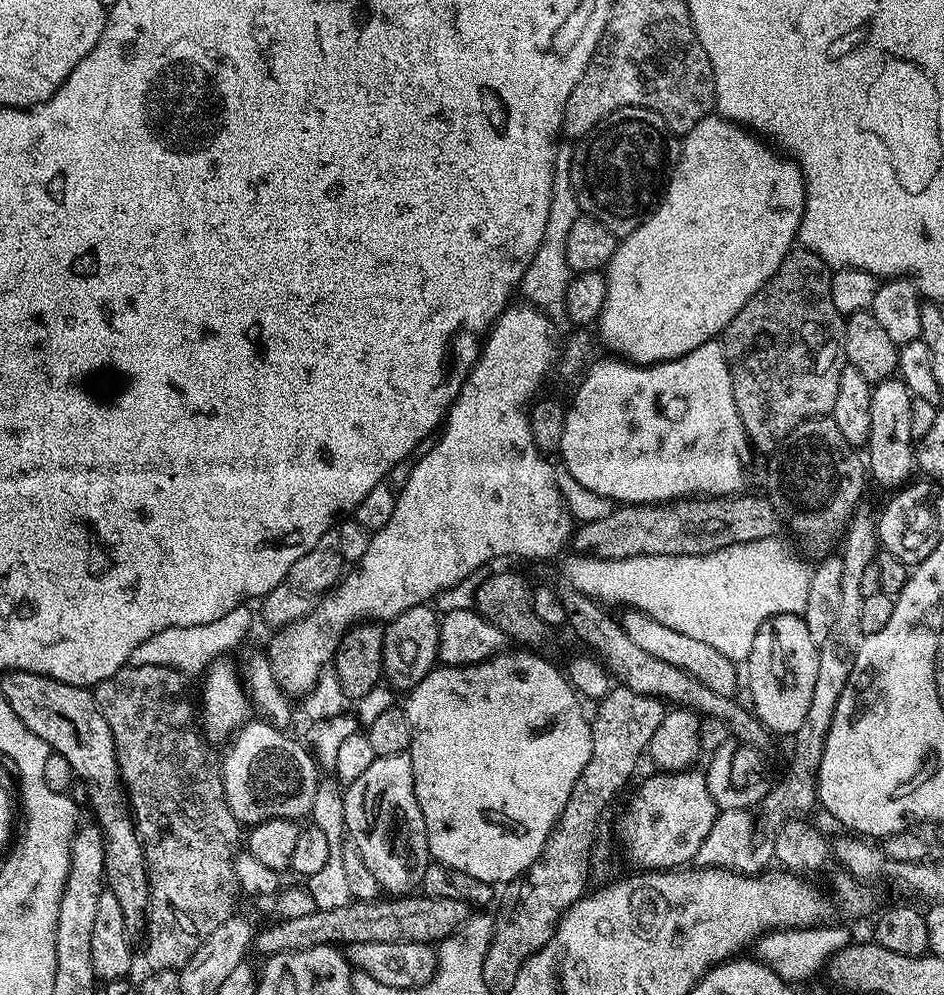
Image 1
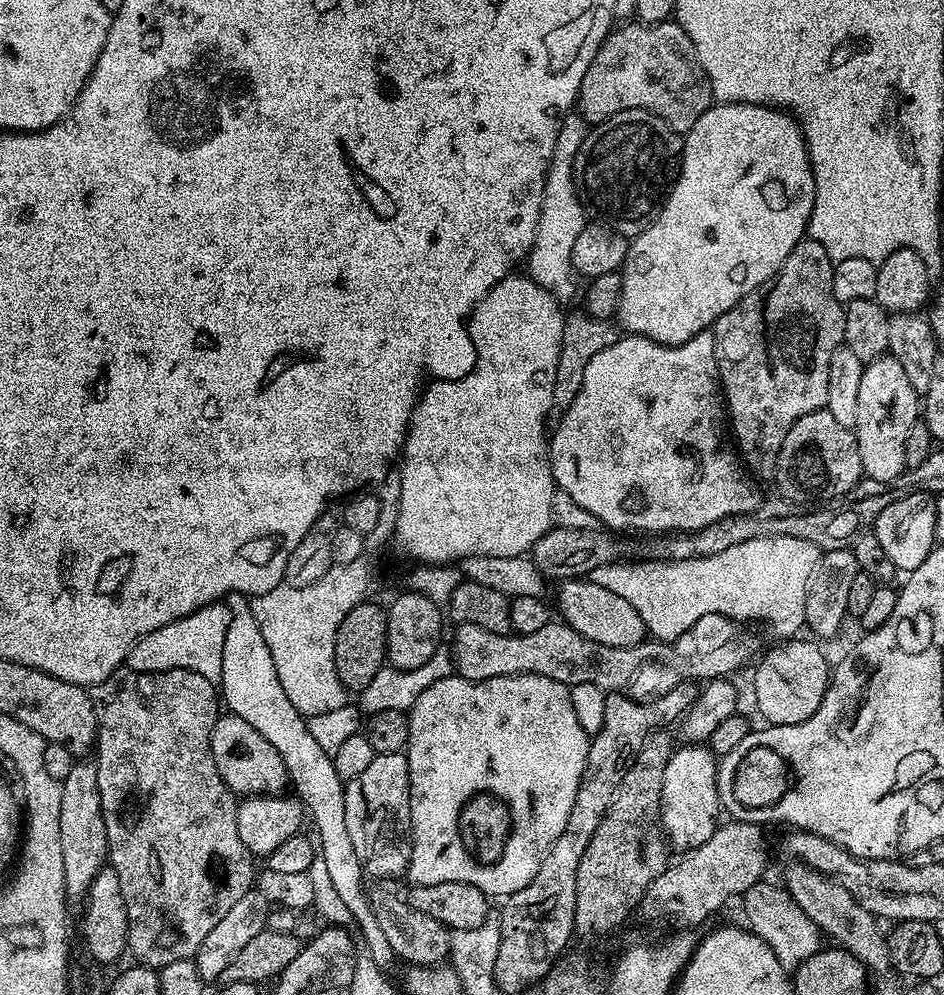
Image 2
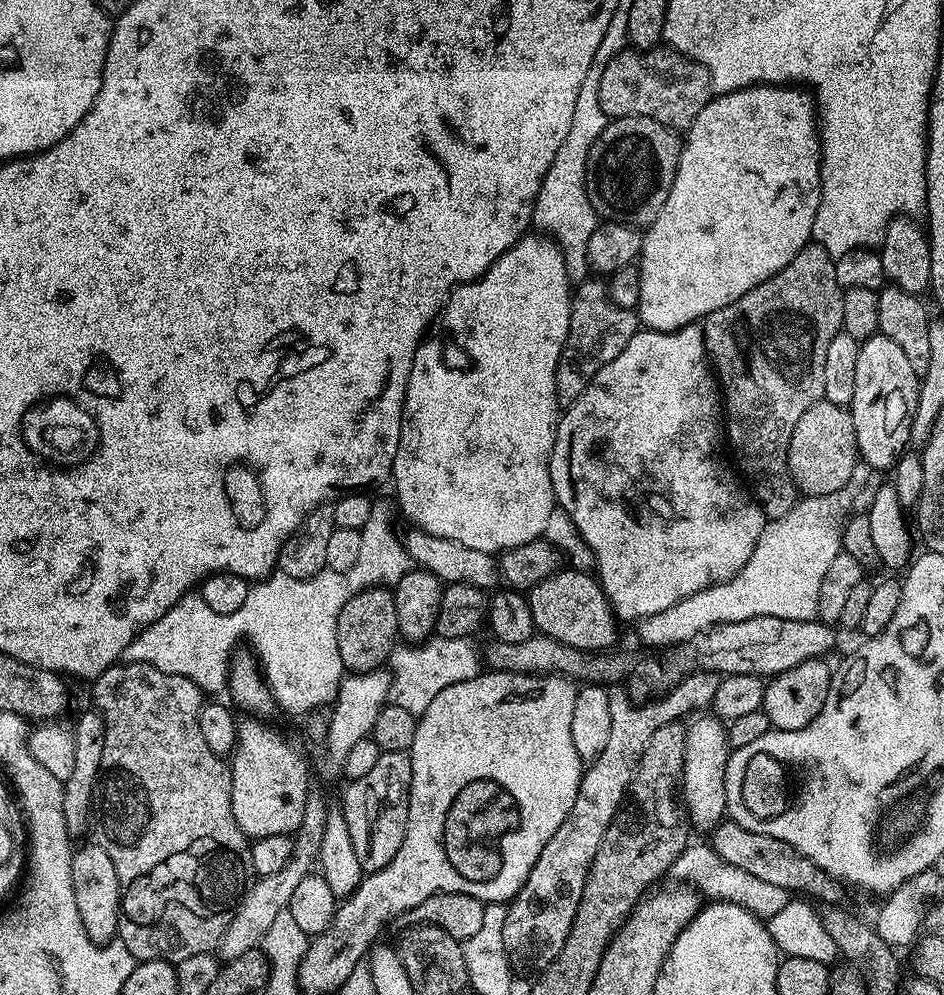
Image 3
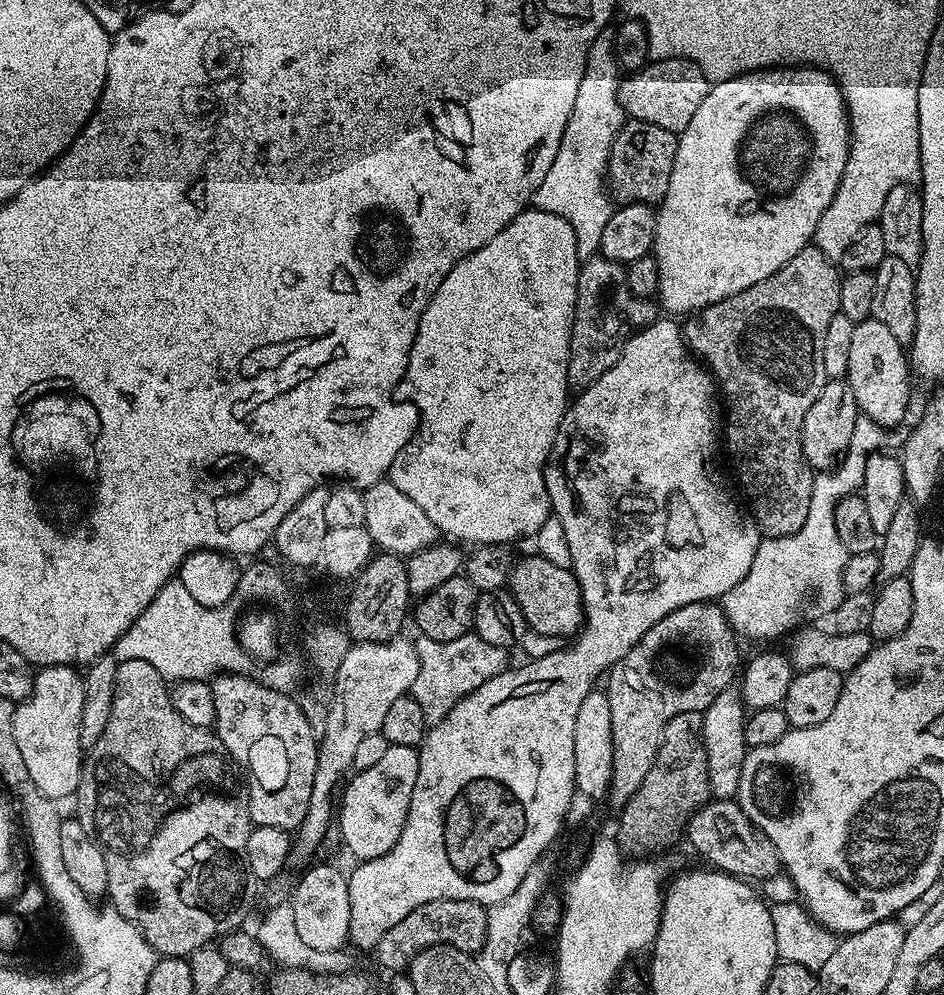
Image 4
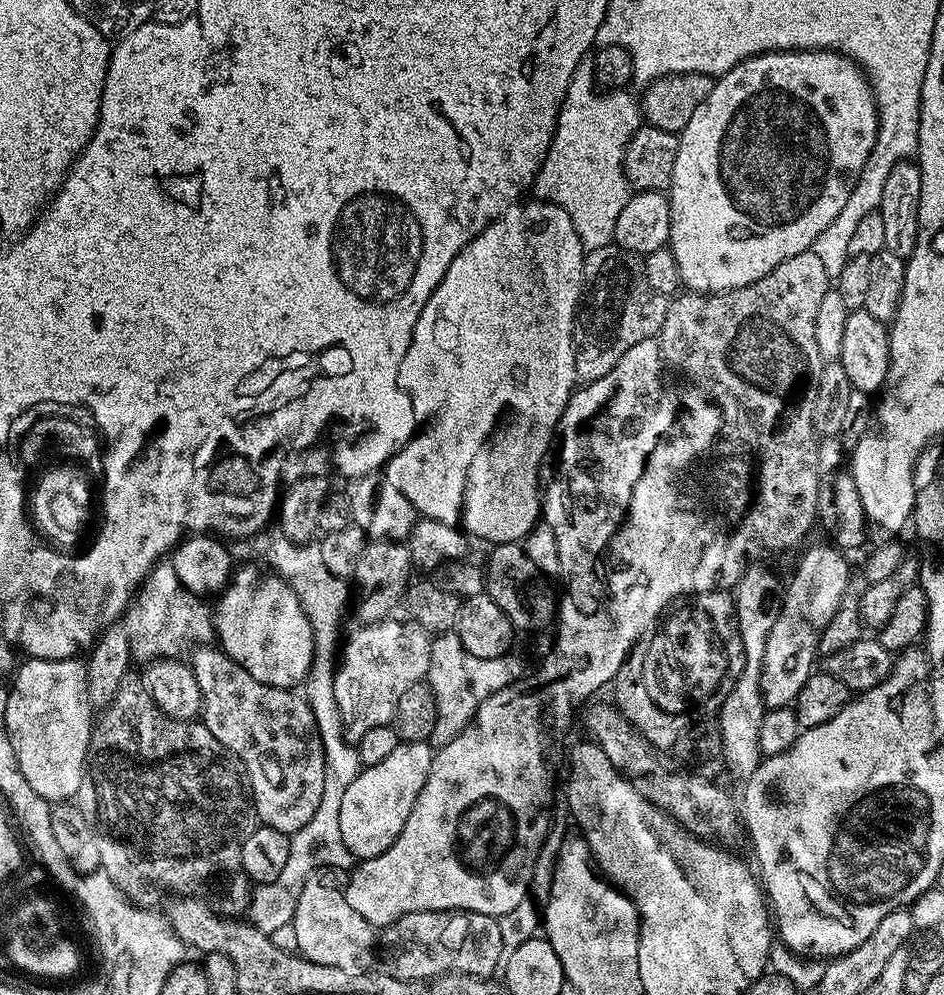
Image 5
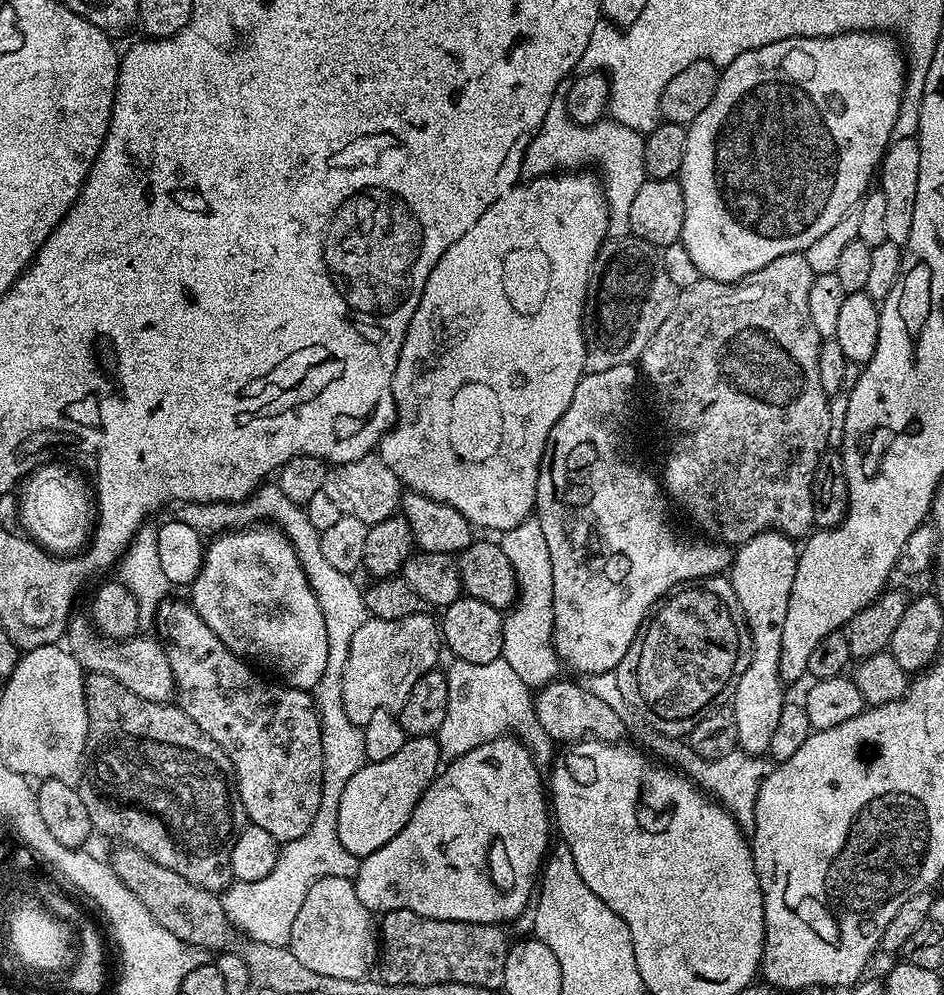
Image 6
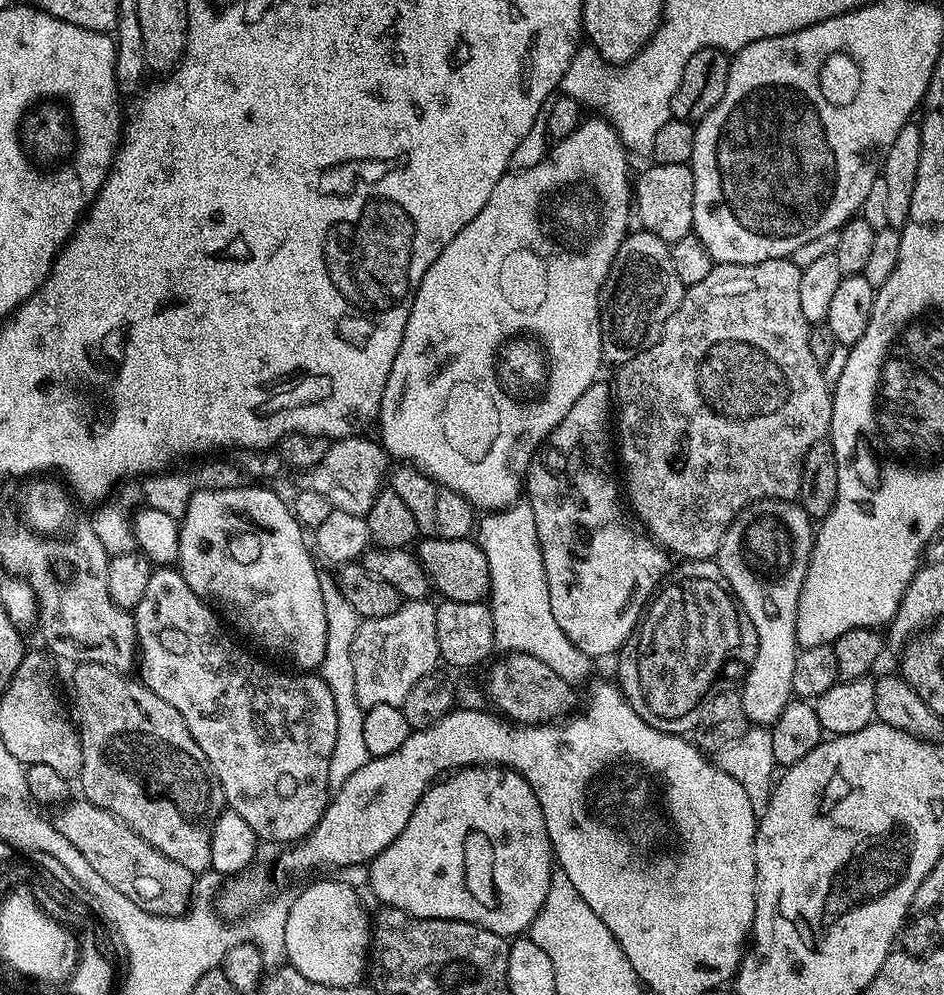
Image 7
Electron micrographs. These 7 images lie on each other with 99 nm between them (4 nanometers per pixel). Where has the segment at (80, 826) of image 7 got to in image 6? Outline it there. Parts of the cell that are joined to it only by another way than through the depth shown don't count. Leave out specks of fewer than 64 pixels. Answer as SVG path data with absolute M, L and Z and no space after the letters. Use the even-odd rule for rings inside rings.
M117 848L120 849L110 857L114 874L118 874L121 882L140 899L146 910L150 910L150 914L158 923L166 926L170 934L174 934L174 938L178 938L183 944L192 945L193 948L211 950L216 954L235 945L232 943L238 937L238 932L228 920L221 904L221 897L217 893L207 892L194 882L186 882L182 874L174 874L174 870L154 862L152 857L137 848Z

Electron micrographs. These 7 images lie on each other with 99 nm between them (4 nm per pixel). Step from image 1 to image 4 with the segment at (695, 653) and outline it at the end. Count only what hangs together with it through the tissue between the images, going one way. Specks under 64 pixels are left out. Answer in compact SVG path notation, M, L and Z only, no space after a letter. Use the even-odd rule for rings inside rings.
M531 555L524 556L521 560L519 557L512 565L510 591L518 602L518 610L522 610L533 633L536 631L540 636L575 637L586 620L586 609L576 575L571 568L554 566L554 562L550 562L545 556Z

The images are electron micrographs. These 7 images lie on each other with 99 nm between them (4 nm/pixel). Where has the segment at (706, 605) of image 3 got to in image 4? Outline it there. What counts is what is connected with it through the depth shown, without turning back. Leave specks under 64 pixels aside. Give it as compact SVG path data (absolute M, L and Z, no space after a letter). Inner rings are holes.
M860 414L854 422L854 434L850 434L850 446L844 451L840 463L835 468L821 471L812 481L812 493L810 494L810 514L806 514L806 522L802 522L802 530L785 536L769 536L761 539L758 550L754 554L754 566L750 566L750 574L734 586L722 597L724 617L728 625L737 637L749 636L752 640L772 640L783 632L788 632L792 627L797 627L796 622L803 618L804 611L808 608L808 599L812 591L820 595L821 609L827 610L838 606L846 595L844 590L844 571L848 562L849 554L842 541L838 538L838 531L835 525L835 508L843 499L852 493L859 493L864 487L866 478L866 462L869 456L877 455L892 440L893 433L884 428L870 417Z

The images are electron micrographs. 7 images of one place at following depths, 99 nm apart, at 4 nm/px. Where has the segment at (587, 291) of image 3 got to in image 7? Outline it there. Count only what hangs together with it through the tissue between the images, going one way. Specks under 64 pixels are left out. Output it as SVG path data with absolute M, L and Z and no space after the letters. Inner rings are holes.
M643 230L629 231L624 241L614 254L614 262L608 271L608 277L600 291L600 354L612 366L630 362L639 352L648 348L658 339L666 326L670 314L678 310L686 291L682 278L678 278L678 270L674 270L672 250L662 238Z

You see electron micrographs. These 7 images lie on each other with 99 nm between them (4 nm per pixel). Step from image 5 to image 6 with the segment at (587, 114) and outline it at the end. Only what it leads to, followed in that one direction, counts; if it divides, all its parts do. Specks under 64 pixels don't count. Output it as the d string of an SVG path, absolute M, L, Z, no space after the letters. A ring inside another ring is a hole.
M558 94L546 110L542 126L524 151L520 175L524 178L551 176L565 170L584 170L587 164L597 164L599 179L608 202L608 236L626 236L630 232L630 206L638 190L642 190L644 175L644 136L622 126L617 120L605 118L597 124L579 124L570 118L568 102Z

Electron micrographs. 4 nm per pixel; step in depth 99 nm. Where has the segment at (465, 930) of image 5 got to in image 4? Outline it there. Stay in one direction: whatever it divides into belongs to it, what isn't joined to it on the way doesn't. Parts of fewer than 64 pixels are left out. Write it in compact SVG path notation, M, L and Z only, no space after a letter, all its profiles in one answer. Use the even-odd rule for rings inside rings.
M439 900L426 902L426 906L418 906L398 922L398 926L390 926L386 934L374 949L376 960L384 968L389 968L390 973L400 974L408 967L413 956L424 948L435 944L448 944L469 954L479 953L481 944L484 943L486 934L486 918L488 908L478 902L469 900Z

